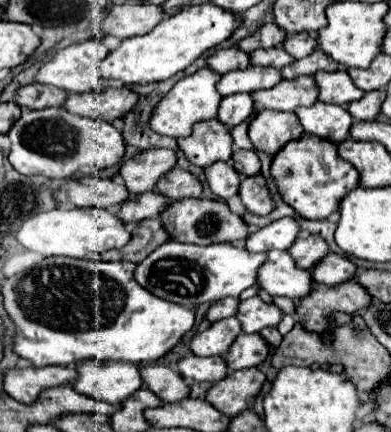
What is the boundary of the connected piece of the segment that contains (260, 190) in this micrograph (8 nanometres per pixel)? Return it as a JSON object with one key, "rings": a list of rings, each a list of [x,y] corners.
{"rings":[[[261,174],[243,178],[241,188],[239,188],[239,196],[241,196],[245,208],[253,214],[265,216],[275,208],[269,186],[267,186],[267,180]]]}

